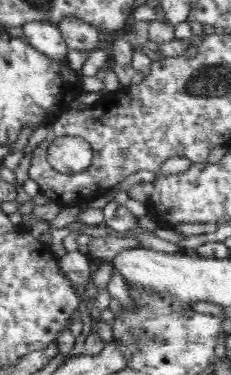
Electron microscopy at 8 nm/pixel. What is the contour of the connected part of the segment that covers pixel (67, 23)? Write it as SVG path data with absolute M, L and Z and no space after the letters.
M64 16L58 23L62 37L69 48L95 48L99 36L98 28L78 16Z

